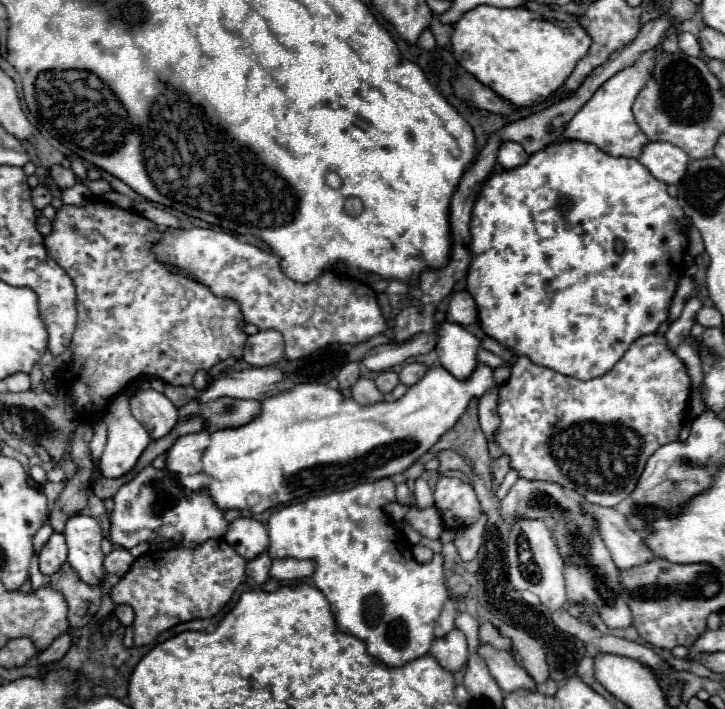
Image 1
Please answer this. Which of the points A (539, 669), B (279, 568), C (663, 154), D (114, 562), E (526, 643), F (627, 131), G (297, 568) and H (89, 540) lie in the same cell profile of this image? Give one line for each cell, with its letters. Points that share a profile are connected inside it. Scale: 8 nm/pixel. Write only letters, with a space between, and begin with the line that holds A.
A E
B G
C
D
F
H

